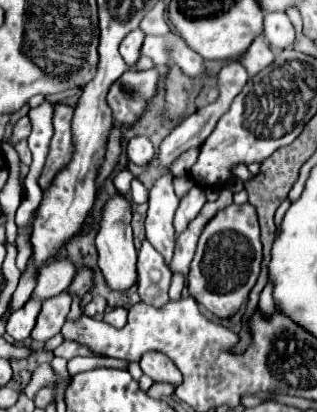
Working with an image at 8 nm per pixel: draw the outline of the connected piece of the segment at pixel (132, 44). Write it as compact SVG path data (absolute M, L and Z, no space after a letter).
M134 29L134 31L130 31L130 33L124 37L124 41L120 43L120 55L124 57L124 61L128 63L128 67L132 67L132 65L138 61L142 41L144 41L142 29Z

